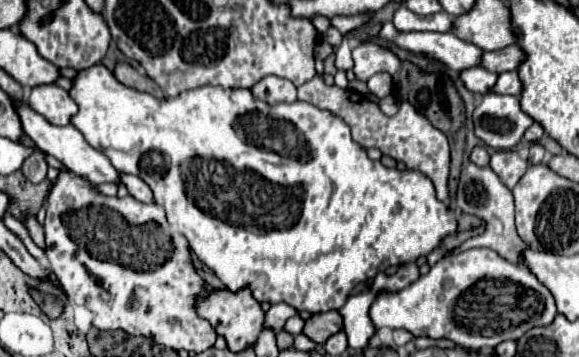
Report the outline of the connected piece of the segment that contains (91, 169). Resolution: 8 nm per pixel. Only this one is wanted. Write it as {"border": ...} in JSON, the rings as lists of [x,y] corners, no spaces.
{"border":[[[23,103],[23,107],[17,107],[17,111],[19,111],[19,117],[21,117],[23,129],[31,137],[31,141],[41,151],[45,151],[47,155],[53,155],[57,161],[61,161],[65,169],[69,169],[71,173],[75,173],[79,177],[85,177],[93,185],[99,185],[99,183],[115,183],[115,185],[119,185],[121,183],[121,175],[111,165],[111,161],[99,149],[93,149],[75,127],[71,127],[71,125],[65,125],[65,127],[51,125],[51,123],[47,123],[47,119],[43,119],[43,115],[31,111],[31,107],[27,103]]]}

